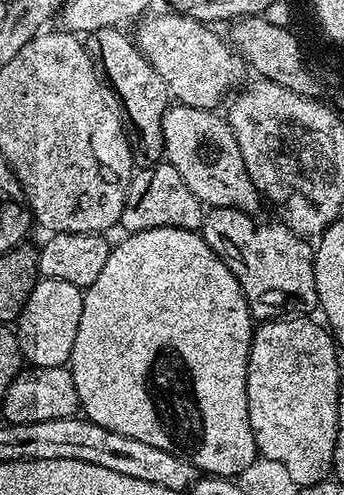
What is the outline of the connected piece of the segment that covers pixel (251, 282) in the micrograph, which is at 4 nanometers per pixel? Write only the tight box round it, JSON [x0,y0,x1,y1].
[199,208,318,322]

